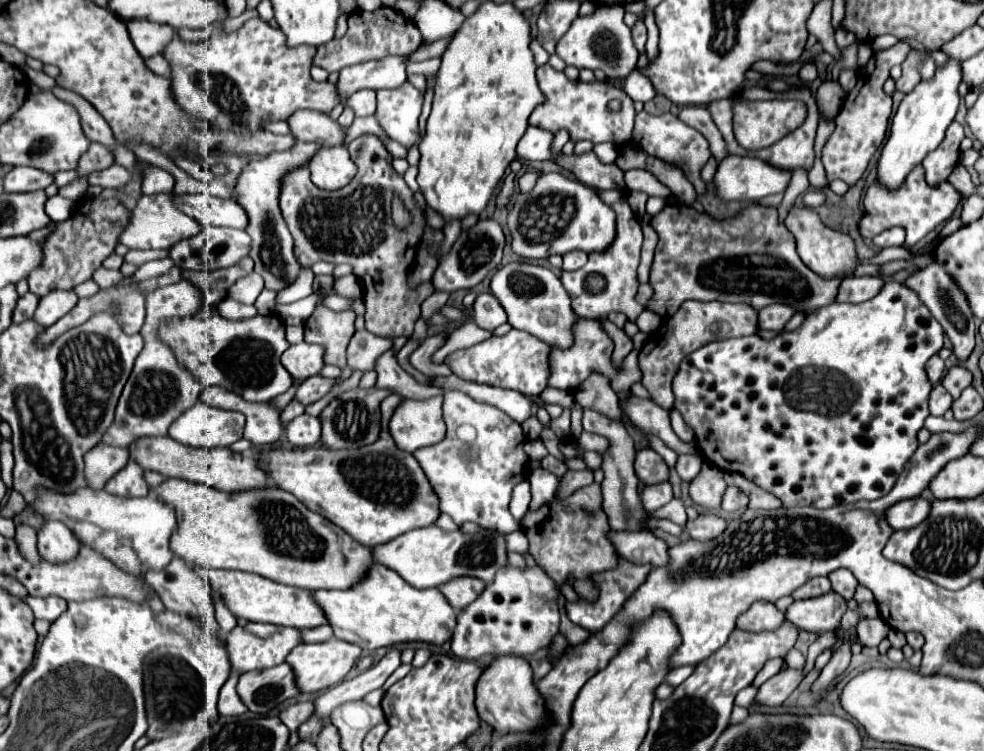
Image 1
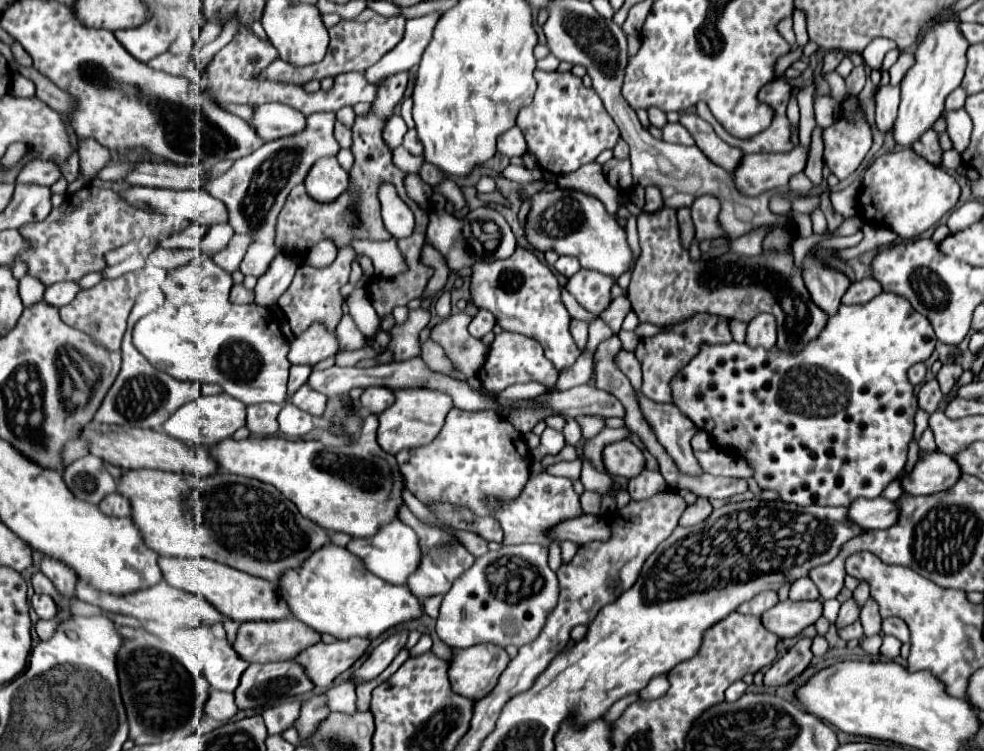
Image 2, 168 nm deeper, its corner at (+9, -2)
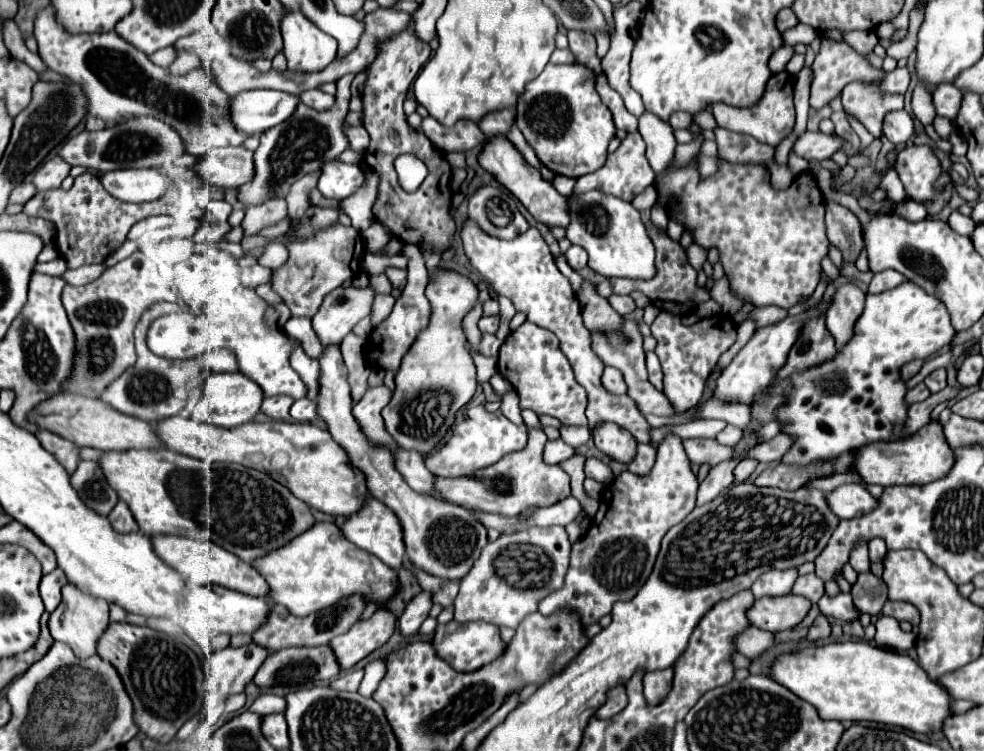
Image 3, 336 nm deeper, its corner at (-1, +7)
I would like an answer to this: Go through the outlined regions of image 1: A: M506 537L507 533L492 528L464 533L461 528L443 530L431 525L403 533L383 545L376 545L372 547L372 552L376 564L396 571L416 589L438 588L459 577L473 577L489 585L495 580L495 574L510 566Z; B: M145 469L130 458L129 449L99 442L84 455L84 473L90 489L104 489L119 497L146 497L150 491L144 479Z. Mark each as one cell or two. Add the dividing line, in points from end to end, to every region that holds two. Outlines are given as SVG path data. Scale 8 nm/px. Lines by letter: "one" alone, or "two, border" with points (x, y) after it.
A: one
B: two, border (130, 458), (103, 485), (104, 488)

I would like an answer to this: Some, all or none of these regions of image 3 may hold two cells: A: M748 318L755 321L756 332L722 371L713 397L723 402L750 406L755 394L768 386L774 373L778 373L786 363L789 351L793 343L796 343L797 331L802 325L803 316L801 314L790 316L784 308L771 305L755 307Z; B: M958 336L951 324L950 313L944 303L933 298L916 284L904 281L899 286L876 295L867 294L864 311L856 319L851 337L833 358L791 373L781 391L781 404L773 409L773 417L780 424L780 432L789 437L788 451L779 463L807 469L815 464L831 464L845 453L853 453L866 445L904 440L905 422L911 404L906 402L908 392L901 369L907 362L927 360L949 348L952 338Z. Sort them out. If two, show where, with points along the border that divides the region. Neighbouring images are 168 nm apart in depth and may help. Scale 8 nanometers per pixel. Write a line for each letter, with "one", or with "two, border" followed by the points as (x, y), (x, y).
A: two, border (787, 315), (775, 323), (756, 327)
B: one

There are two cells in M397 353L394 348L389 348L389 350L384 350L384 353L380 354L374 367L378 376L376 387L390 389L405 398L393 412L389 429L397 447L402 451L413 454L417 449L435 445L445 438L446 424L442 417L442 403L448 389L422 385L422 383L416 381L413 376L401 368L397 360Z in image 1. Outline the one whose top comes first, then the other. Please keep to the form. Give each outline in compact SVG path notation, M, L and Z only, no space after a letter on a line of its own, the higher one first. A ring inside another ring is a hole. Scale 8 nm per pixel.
M394 348L384 350L377 359L374 370L377 371L376 387L390 389L406 400L427 400L431 397L445 396L448 389L422 385L407 371L401 368Z
M444 396L427 400L404 399L399 404L389 423L390 434L399 449L413 454L417 449L435 445L445 438L443 399Z

